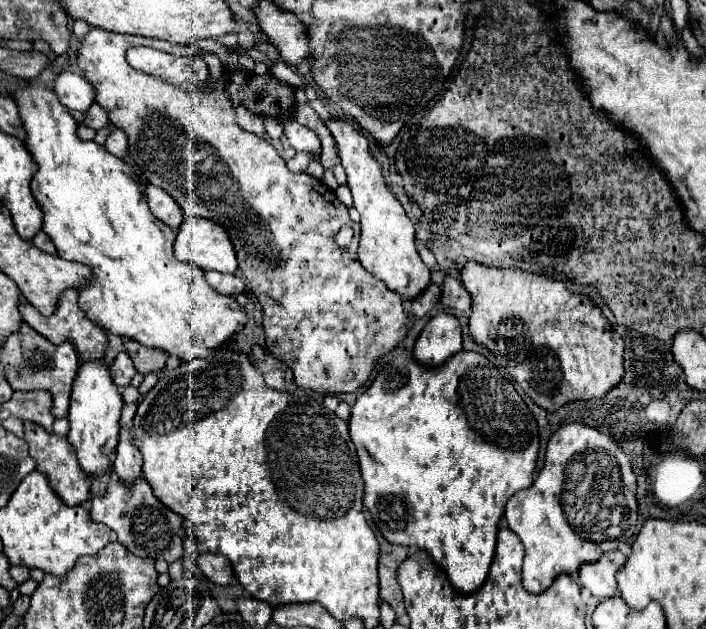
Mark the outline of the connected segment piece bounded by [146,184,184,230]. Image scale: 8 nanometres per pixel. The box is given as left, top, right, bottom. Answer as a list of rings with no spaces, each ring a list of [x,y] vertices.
[[[152,184],[146,186],[146,198],[148,198],[148,206],[156,218],[160,218],[166,226],[170,226],[174,230],[180,228],[184,214],[180,210],[180,206],[174,202],[174,198],[170,198],[168,194],[164,194],[164,190],[160,190]]]

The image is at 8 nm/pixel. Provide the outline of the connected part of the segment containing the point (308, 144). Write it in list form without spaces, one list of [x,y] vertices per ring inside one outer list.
[[[290,120],[290,122],[284,122],[284,132],[288,136],[288,142],[290,146],[296,150],[296,152],[308,152],[308,154],[314,154],[314,156],[320,156],[320,140],[318,136],[308,130],[306,126],[298,124],[296,120]]]

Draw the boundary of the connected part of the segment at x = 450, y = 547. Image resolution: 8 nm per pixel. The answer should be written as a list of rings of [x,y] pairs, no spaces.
[[[462,350],[436,368],[420,366],[414,358],[402,354],[394,358],[388,366],[384,366],[382,374],[372,382],[372,386],[362,396],[358,396],[348,424],[350,424],[350,436],[358,450],[358,462],[364,478],[364,504],[370,510],[372,520],[376,522],[376,528],[382,532],[382,536],[394,546],[416,546],[418,550],[424,550],[446,572],[448,580],[452,582],[452,586],[456,586],[456,590],[460,590],[460,594],[476,592],[484,584],[494,558],[496,534],[500,528],[500,518],[504,516],[504,506],[508,498],[514,496],[518,490],[526,490],[532,486],[534,482],[532,474],[536,468],[536,458],[540,448],[536,420],[528,410],[528,406],[524,404],[524,400],[520,398],[520,394],[514,390],[512,382],[508,382],[498,372],[498,368],[478,352]]]

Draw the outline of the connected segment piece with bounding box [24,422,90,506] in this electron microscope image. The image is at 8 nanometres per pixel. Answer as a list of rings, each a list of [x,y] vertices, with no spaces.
[[[24,422],[24,428],[26,428],[24,440],[28,442],[30,456],[36,460],[36,470],[44,472],[48,476],[50,488],[54,490],[54,494],[58,494],[60,500],[68,506],[84,504],[90,494],[90,478],[88,478],[88,474],[82,472],[82,468],[76,460],[76,454],[72,452],[72,446],[68,444],[68,438],[48,434],[42,426],[36,426],[34,422]]]

